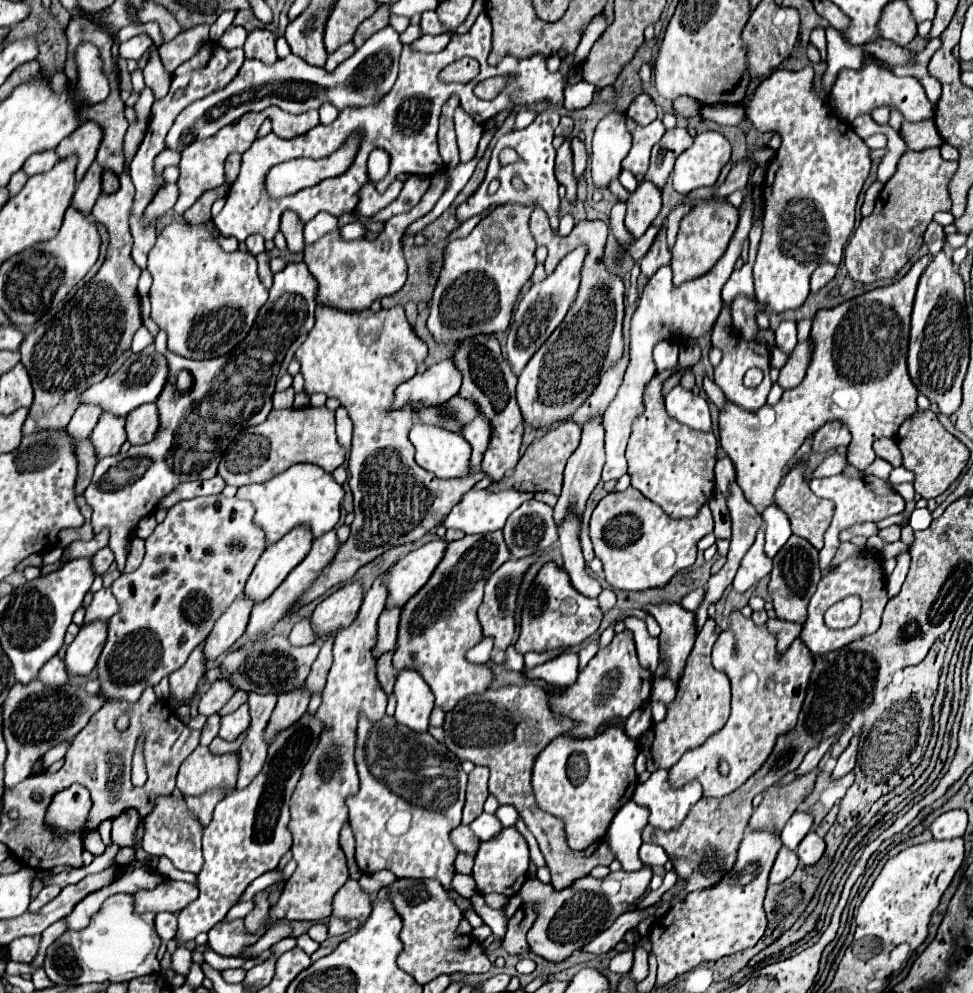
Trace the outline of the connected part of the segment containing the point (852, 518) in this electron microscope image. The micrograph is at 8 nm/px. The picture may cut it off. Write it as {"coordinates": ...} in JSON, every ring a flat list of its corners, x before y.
{"coordinates":[[844,473,840,475,834,475,834,477,828,477,828,479,812,479,810,481,810,489,816,497,822,497,822,499,832,499,834,501,834,517,832,517,832,523,830,527,826,529,824,533,824,546,819,551,819,567,823,570,828,567,836,554,836,549,840,545,838,541,838,533,854,523,864,523,864,521,880,521,884,517,890,515,896,515,896,513,902,513,905,509,905,501,892,493,890,497,878,497,862,479,850,479,846,477]]}

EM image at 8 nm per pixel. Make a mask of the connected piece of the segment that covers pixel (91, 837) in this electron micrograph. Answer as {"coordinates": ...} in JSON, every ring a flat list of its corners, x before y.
{"coordinates":[[88,831,86,833,86,849,94,855,94,857,98,857,98,855,102,855,104,853,104,843,102,843,102,839,100,839,100,833,98,831]]}

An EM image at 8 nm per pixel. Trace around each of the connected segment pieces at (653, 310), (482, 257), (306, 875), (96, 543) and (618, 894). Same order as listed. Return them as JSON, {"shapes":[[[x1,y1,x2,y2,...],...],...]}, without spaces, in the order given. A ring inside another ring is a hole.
{"shapes":[[[748,197,742,203,742,217,740,217,740,225,726,249,726,253,718,259,718,263,702,277,692,279,682,283,680,287,674,287,672,283,672,269,670,265,660,267,646,283,642,297,638,299,638,309,632,317,632,327,630,327,630,365,624,373,624,381,614,397,614,401,610,403,610,407,604,413,604,427,606,427,606,463,604,463,604,471,602,471,602,481,612,481,612,479,620,479,626,473,626,443,632,431,632,421,642,413,644,405,642,405,642,393,646,383,654,377,656,373,656,365,652,359,652,349,658,341,662,339,670,339,670,337,678,337,678,339,698,339,700,335,704,335,718,319,720,311,722,311,722,297,720,297,720,289,722,285,728,281,736,259,740,257,742,251,742,243,748,237,750,231,750,221,752,221,752,197]],[[518,203,500,205,482,219,468,237,448,243,428,317,428,331,438,341,450,345,452,341,460,341,460,337,476,337,508,329,518,293,536,267,536,241,528,227,534,207,536,203,528,207]],[[378,575,374,585,370,587,370,591,364,597,364,603,360,607,358,617,354,619,354,623,346,629,342,629,340,633,336,633,336,643,334,643,334,665,328,673,328,683,324,687,324,697,322,697,322,705,318,709,318,717,320,721,324,721,330,729,328,733,324,733,324,737,320,739,316,751,312,753,310,761,304,765,302,771,302,779,298,781,296,793,292,795,292,805,290,805,290,833,292,833,292,853,294,853,294,861,298,863,296,871,292,873,292,877,286,881,280,899,270,907,268,911,268,919,264,923,264,929,258,929,256,933,248,935,248,931,244,929,244,921,242,919,234,919,228,923,218,923,216,927,212,927,208,931,208,945,224,957,244,957,250,959,252,955,246,955,244,949,254,945,264,931,274,925,278,919,286,919,286,921,320,921,320,919,328,919,332,915,332,899,338,893,338,889,348,881,348,867,346,867,346,857,344,851,338,845,338,835,340,829,344,825,344,821,348,819,348,807,344,805,346,797,356,793,358,789,358,773,356,773,356,765,354,765,354,743,356,743,356,723,358,723,358,711,366,711,370,721,380,721,384,717,386,711,386,693,382,691,378,679,376,679,376,657,372,655,372,649,376,647,376,623,378,617,386,605,388,599,388,589,384,585,384,575]],[[108,529,100,531,92,541,74,541,64,549,64,559,76,557,94,557,102,547,108,545]],[[642,867,642,871,636,873,616,871,604,879,594,879,588,875,580,881,574,881,568,889,554,893,550,885,544,885,536,877,530,877,518,893,523,903,536,903,538,919,528,931,530,951,548,961,564,961,568,955,592,941,592,937,608,929,616,921,616,917,626,913,628,907,646,893,650,879,652,871,648,867]]]}

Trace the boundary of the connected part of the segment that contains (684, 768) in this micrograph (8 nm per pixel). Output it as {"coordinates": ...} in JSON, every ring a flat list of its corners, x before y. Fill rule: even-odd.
{"coordinates":[[740,611,730,615,730,629,720,633,714,651,712,665,724,671,732,683,732,713,724,729,712,735,704,745,690,749,670,769,672,787,680,787,692,779,698,779,704,789,704,797,724,797,746,783,770,757,776,739,794,729,802,701,806,697,808,677,812,673,812,655,798,637,788,651,776,651,776,637,766,625,754,625,752,619,742,617],[724,759,730,765,728,777,718,773,718,761]]}

